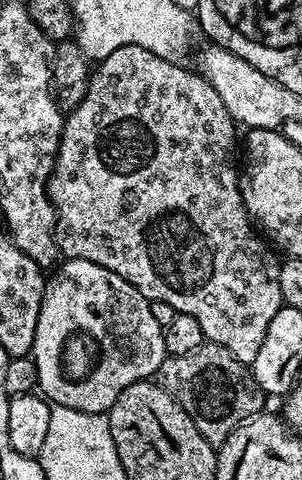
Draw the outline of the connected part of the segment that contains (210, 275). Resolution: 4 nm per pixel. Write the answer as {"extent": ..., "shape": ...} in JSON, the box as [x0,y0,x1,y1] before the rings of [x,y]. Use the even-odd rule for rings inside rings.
{"extent":[47,44,285,366],"shape":[[[130,44],[113,50],[113,54],[94,65],[87,81],[85,98],[81,98],[78,106],[66,113],[59,153],[55,156],[55,169],[51,171],[51,179],[47,181],[47,195],[51,198],[51,205],[55,207],[59,251],[68,260],[84,260],[97,266],[105,266],[105,270],[113,270],[113,274],[125,278],[125,282],[133,285],[149,301],[169,302],[175,313],[193,314],[193,318],[197,318],[201,325],[204,341],[220,344],[222,348],[229,350],[229,354],[233,354],[233,358],[237,358],[237,362],[249,366],[257,358],[257,350],[265,338],[265,330],[269,330],[269,322],[273,322],[277,310],[285,306],[281,298],[281,260],[271,253],[272,245],[257,231],[243,204],[241,176],[237,171],[237,164],[235,168],[237,125],[229,110],[225,110],[221,94],[217,94],[217,90],[213,90],[213,86],[209,86],[209,82],[198,71],[191,69],[190,72],[179,64],[182,63],[161,58],[153,54],[153,50],[145,50],[145,46]]]}

